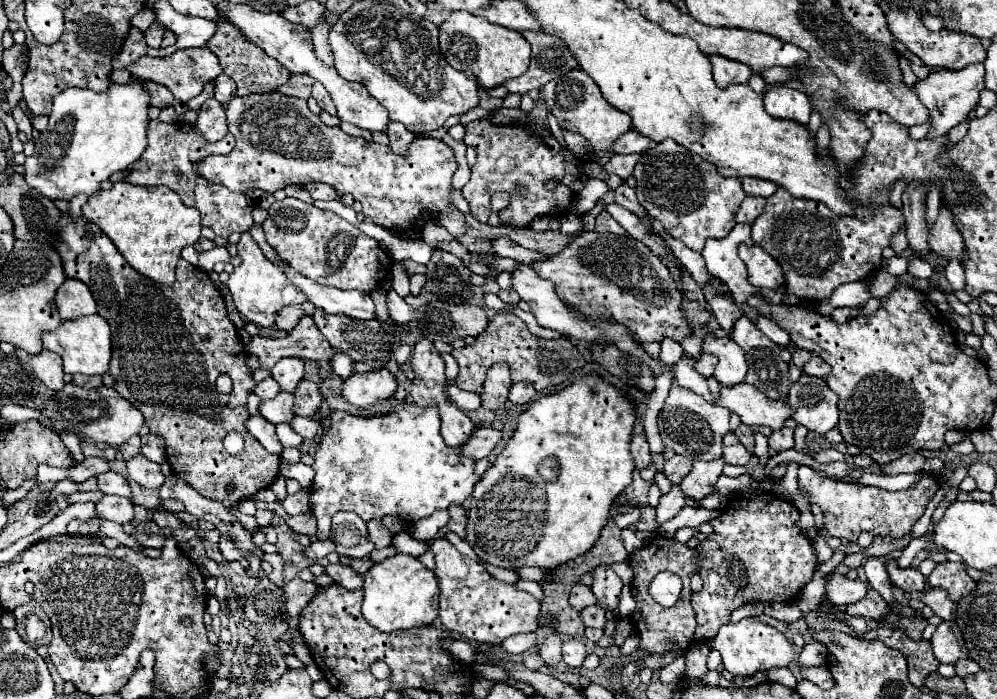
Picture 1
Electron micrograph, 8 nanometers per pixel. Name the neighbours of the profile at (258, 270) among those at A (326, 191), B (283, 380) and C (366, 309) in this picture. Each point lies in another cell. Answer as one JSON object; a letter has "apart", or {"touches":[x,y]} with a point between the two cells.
{"A":"apart","B":"apart","C":{"touches":[293,283]}}

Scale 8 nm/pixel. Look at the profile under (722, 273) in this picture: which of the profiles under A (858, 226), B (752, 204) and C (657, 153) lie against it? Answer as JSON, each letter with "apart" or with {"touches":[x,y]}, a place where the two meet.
{"A":{"touches":[751,234]},"B":{"touches":[743,223]},"C":{"touches":[717,238]}}

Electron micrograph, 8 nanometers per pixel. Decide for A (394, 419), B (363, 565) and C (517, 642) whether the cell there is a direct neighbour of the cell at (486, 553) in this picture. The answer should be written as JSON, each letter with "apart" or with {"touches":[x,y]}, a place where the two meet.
{"A":{"touches":[472,490]},"B":"apart","C":"apart"}

